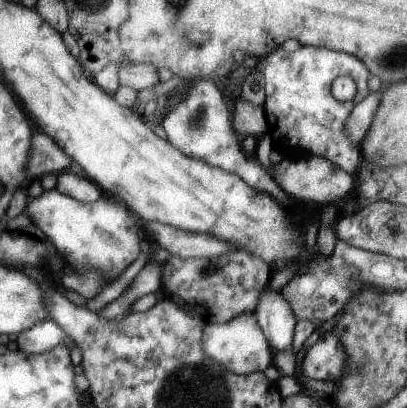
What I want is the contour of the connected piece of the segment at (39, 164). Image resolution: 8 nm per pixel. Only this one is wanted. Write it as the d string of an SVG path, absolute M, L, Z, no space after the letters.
M36 135L36 147L32 147L28 160L28 175L33 180L48 173L59 174L71 163L72 159L48 135Z

